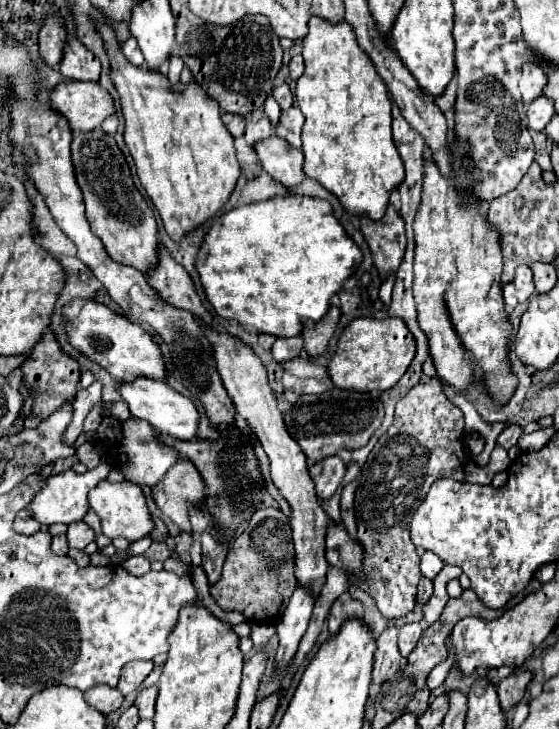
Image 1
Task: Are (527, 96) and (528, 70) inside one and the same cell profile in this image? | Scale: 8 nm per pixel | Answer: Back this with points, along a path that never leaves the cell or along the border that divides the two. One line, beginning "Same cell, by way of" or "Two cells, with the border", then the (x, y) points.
Same cell, by way of (526, 83)

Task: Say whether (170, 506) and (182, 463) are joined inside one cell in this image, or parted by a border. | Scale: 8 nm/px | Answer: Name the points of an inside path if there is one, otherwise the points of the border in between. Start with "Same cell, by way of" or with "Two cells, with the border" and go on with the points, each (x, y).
Same cell, by way of (174, 487)

